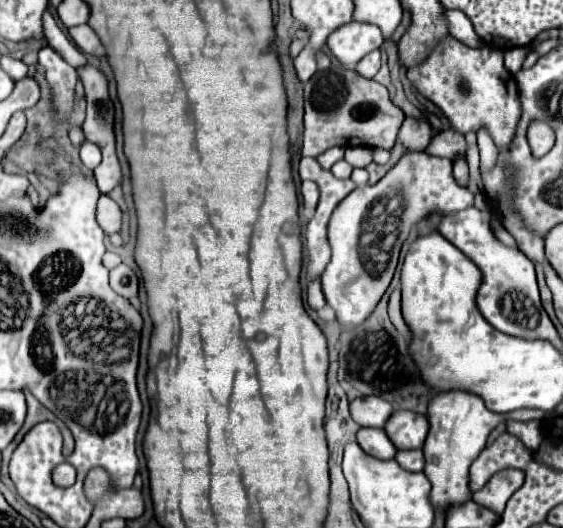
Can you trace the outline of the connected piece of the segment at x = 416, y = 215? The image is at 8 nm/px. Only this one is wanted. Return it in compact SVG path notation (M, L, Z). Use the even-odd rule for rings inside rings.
M406 151L400 161L376 183L376 185L364 185L356 187L332 213L328 223L328 239L332 247L332 259L326 265L322 273L322 291L326 295L326 301L336 311L338 323L346 329L358 327L364 323L364 319L374 311L376 303L384 295L386 287L392 281L394 269L398 265L398 255L402 249L402 243L408 239L412 225L420 223L432 213L448 215L462 211L466 207L474 205L474 193L470 189L460 187L452 177L452 161L428 155L424 151Z

